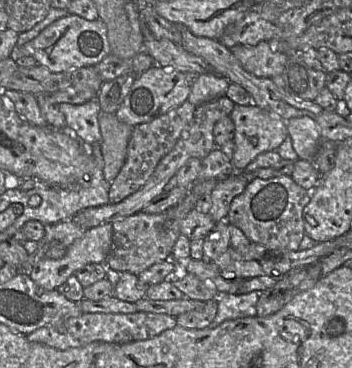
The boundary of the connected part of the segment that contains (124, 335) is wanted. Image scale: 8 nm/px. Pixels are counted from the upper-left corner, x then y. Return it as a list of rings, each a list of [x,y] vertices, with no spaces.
[[[134,312],[123,313],[82,313],[72,317],[56,328],[42,327],[26,335],[30,342],[41,343],[59,350],[82,347],[93,342],[125,344],[153,338],[163,331],[177,326],[175,318],[165,314]]]

